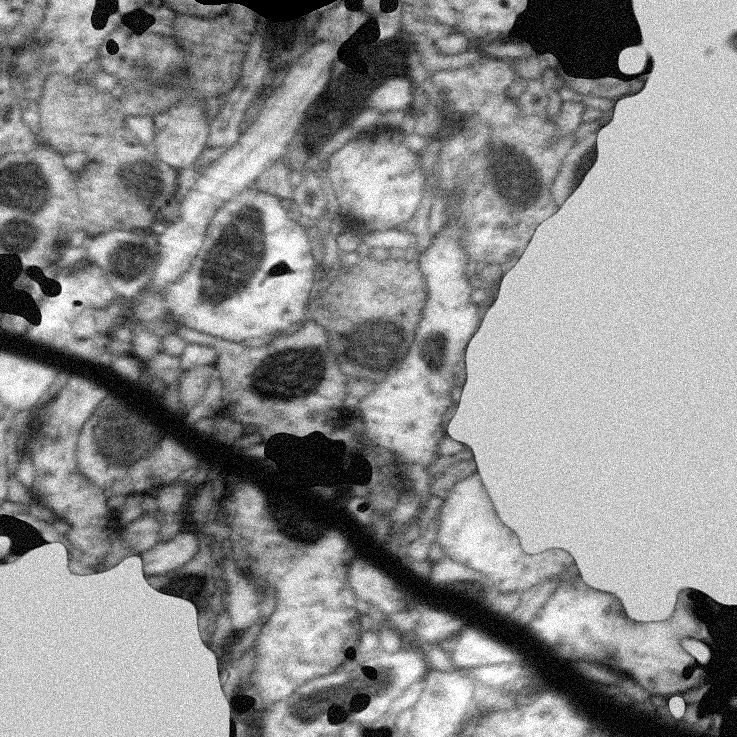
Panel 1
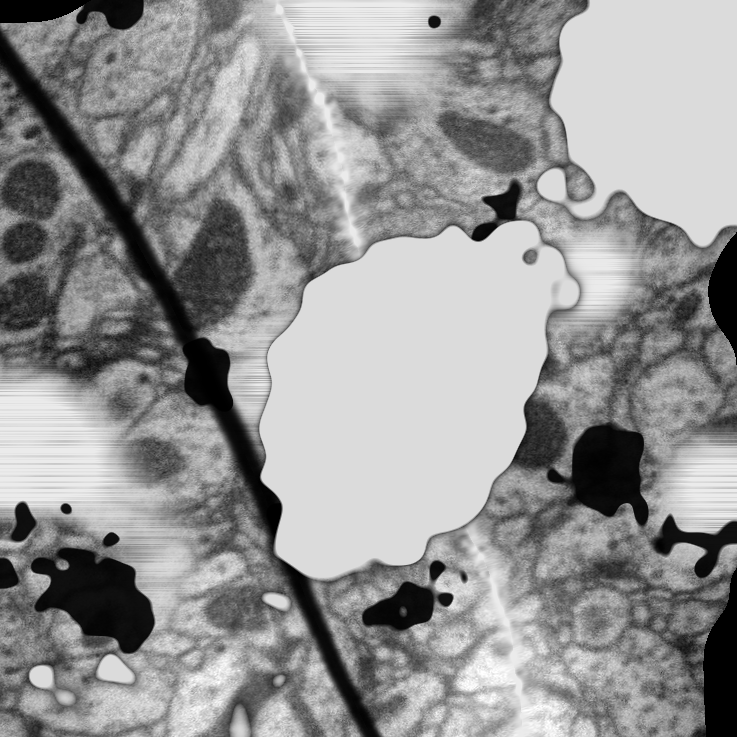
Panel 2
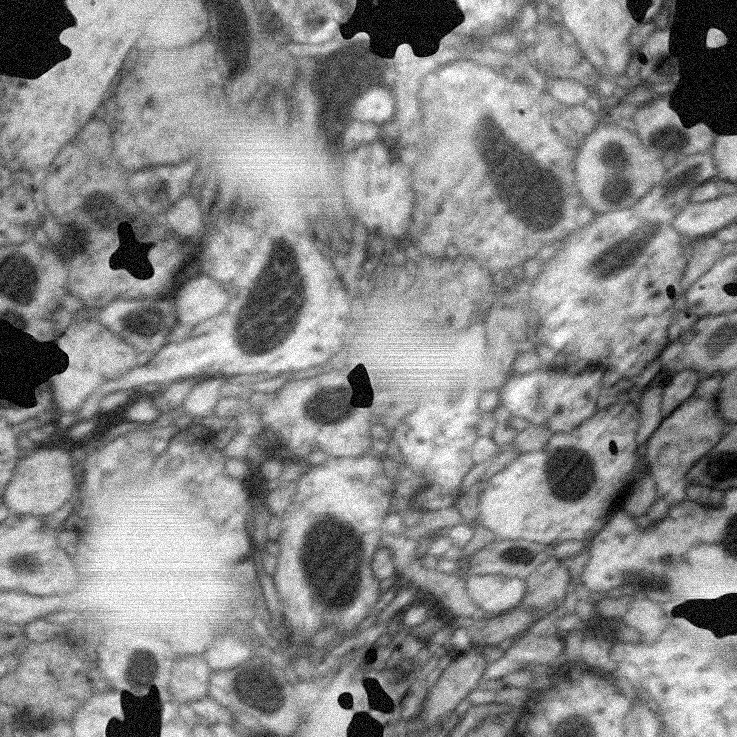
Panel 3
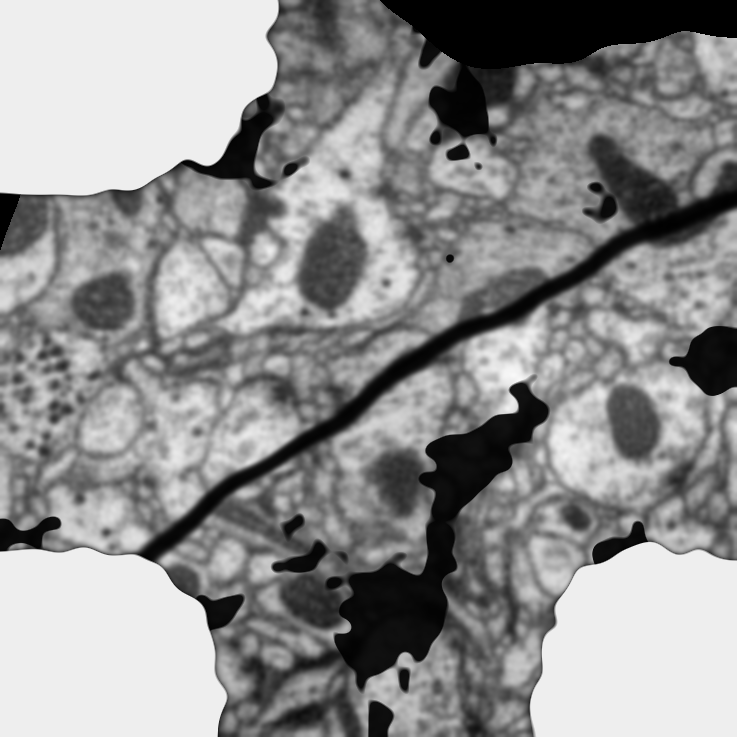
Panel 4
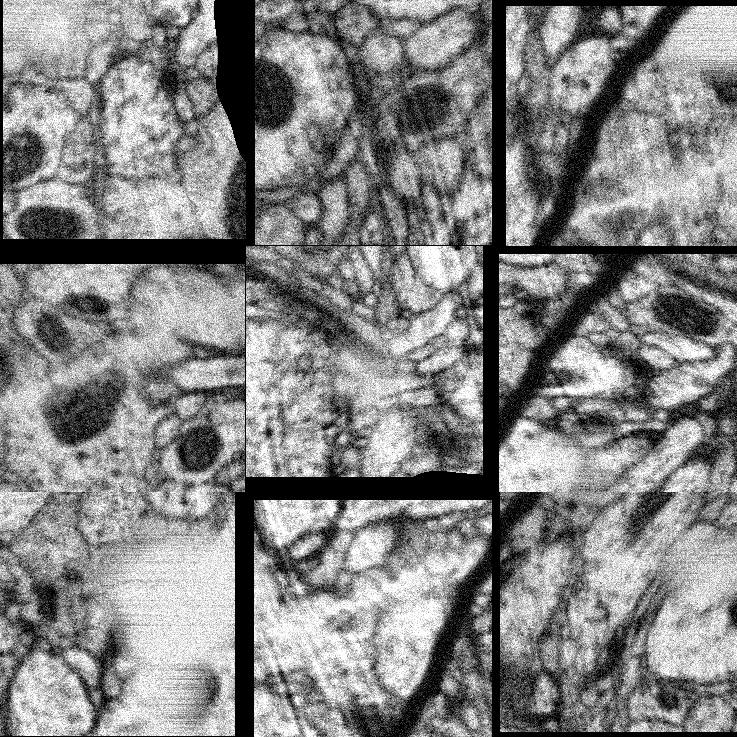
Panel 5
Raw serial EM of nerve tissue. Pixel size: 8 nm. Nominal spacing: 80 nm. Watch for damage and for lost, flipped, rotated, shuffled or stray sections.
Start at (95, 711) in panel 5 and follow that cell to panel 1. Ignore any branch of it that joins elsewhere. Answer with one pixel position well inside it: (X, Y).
(72, 291)

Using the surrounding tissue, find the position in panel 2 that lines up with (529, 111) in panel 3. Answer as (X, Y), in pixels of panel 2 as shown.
(496, 92)

